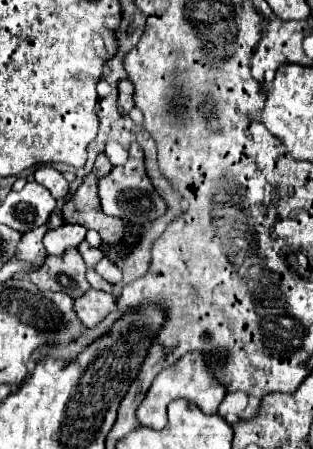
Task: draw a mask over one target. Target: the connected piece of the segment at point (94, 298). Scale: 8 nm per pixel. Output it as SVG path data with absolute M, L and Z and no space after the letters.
M89 290L75 300L75 312L87 328L95 328L113 310L117 310L117 300L101 290Z

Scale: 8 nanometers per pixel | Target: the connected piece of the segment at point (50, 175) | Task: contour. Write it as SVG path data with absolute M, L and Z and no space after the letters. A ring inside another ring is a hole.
M41 166L39 170L35 170L35 180L39 184L43 184L53 194L53 198L57 198L57 200L65 198L69 192L69 182L53 166Z

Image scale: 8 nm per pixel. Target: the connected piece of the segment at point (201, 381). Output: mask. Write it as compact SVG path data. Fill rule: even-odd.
M189 352L183 358L179 358L175 364L165 368L157 378L153 380L147 396L137 408L137 418L143 426L151 426L155 430L163 428L167 424L167 404L175 398L189 398L189 402L195 402L203 412L217 412L221 400L227 394L227 388L223 382L217 380L215 376L215 366L213 366L213 352L209 356L203 356L203 352Z

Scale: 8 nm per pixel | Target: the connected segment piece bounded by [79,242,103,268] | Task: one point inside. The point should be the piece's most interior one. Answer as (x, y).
(91, 256)

